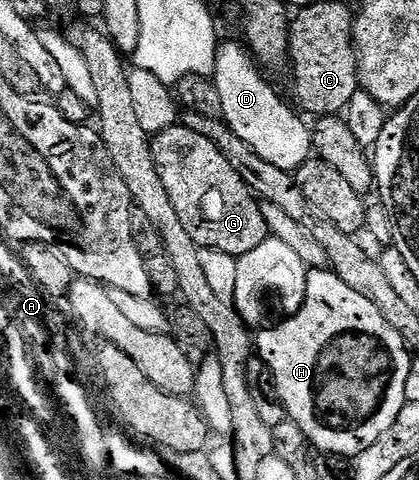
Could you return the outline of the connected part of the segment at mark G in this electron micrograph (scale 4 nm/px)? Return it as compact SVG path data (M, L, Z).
M173 126L155 133L150 147L162 186L166 186L166 194L170 194L174 210L178 210L178 219L201 249L213 248L239 258L269 239L261 201L210 138L202 138L202 134L194 134L194 130L183 126Z

